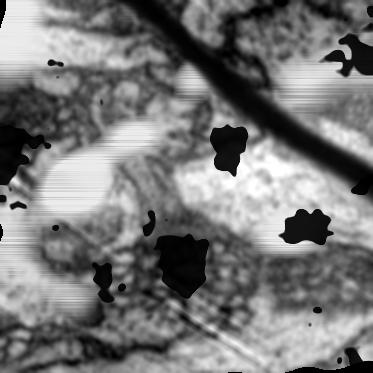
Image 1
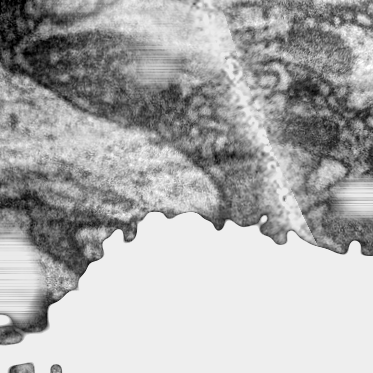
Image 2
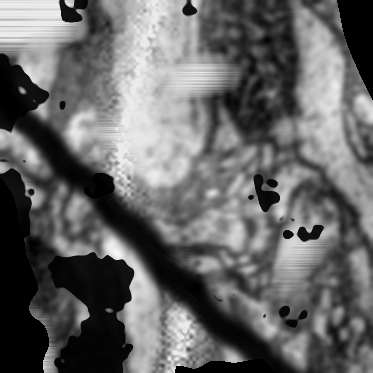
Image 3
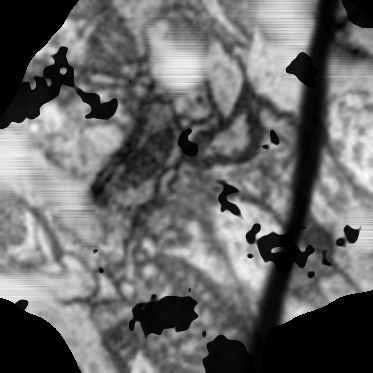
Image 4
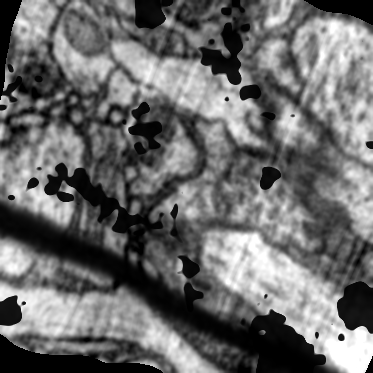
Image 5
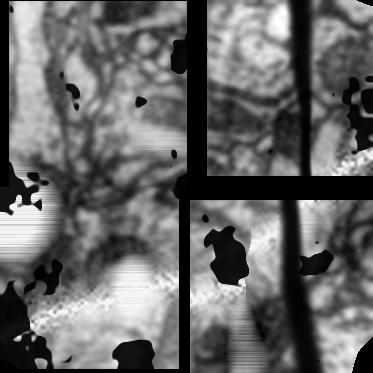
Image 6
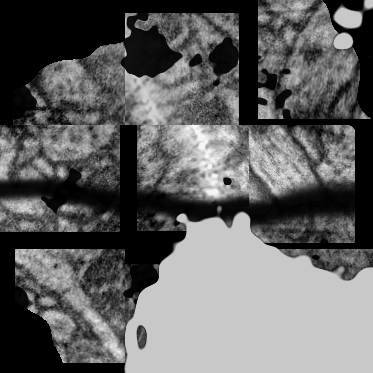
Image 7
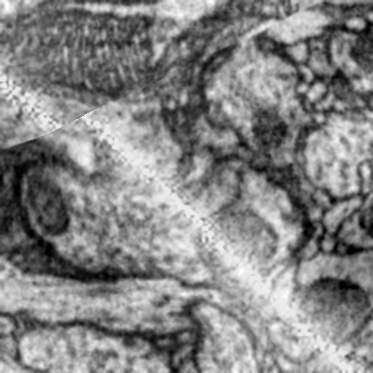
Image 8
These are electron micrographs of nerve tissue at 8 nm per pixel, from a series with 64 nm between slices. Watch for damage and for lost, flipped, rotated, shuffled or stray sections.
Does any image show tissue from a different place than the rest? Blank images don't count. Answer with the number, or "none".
none

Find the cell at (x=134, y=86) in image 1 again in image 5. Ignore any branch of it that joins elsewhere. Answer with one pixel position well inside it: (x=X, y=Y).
(x=122, y=92)

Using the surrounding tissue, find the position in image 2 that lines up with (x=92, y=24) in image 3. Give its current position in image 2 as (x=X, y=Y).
(x=16, y=208)

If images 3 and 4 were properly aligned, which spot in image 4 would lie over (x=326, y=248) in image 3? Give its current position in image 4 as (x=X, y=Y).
(x=16, y=250)

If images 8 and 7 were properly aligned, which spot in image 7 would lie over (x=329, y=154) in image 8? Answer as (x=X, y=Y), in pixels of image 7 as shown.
(x=83, y=133)

